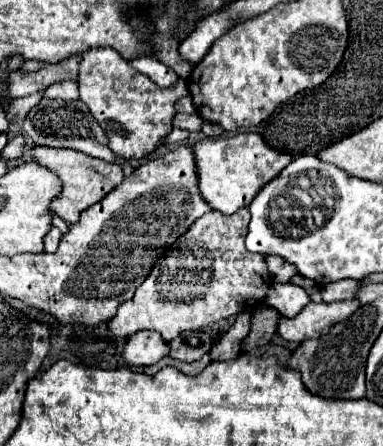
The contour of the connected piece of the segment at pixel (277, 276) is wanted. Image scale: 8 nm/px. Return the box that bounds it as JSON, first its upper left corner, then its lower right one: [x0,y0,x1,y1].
[268,256,296,282]

